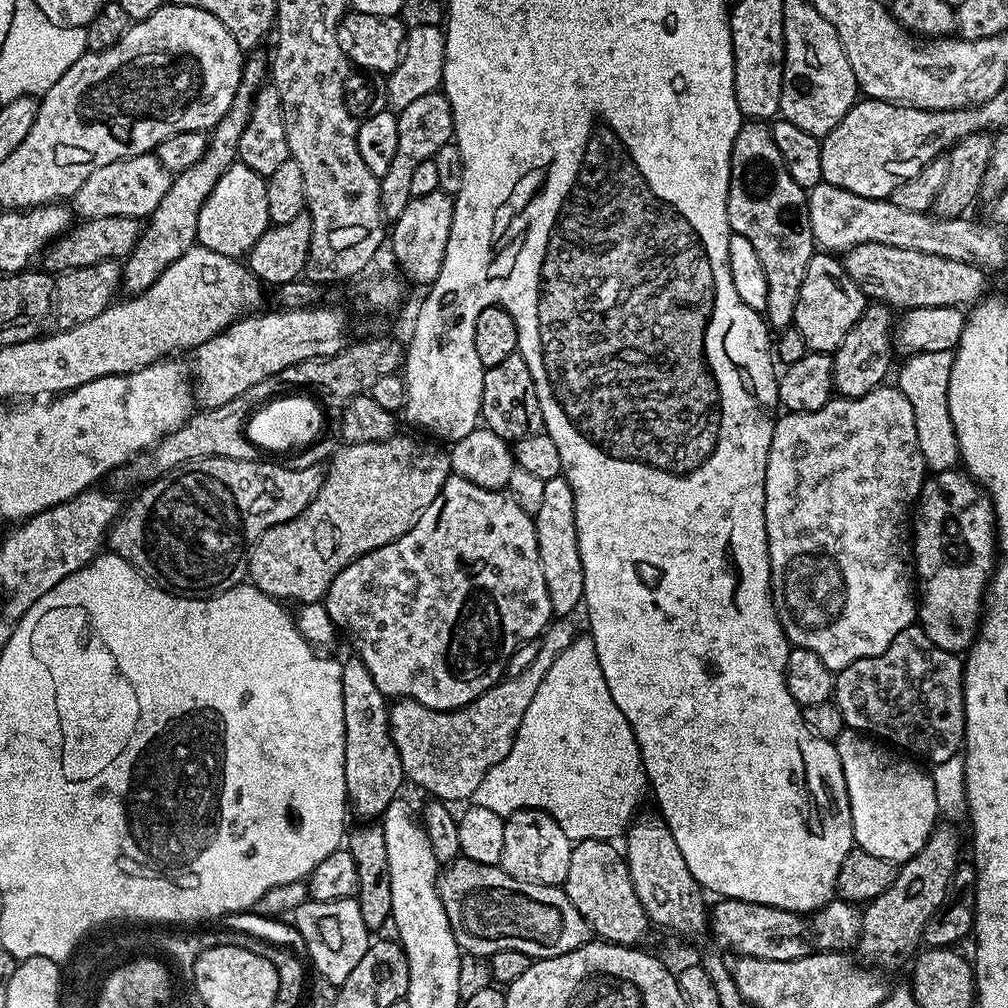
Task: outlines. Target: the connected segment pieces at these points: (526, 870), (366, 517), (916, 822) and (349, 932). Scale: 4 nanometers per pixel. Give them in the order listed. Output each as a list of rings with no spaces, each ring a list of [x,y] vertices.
[[[523,808],[507,817],[502,830],[502,858],[498,867],[522,882],[534,882],[542,886],[563,885],[570,871],[570,854],[574,841],[566,838],[566,833],[548,812],[537,808]]]
[[[397,434],[385,440],[344,444],[341,452],[335,453],[336,464],[327,465],[324,484],[310,506],[306,506],[302,514],[268,528],[256,539],[248,553],[247,579],[258,590],[281,602],[296,600],[297,605],[302,605],[323,601],[330,582],[338,578],[343,568],[350,566],[350,562],[362,554],[378,550],[378,546],[386,546],[406,534],[406,530],[418,522],[422,510],[426,510],[426,506],[438,498],[442,486],[453,475],[452,458],[445,449],[444,452],[440,449],[443,447],[439,443],[431,443],[423,444],[412,436]]]
[[[845,727],[844,733],[834,743],[846,778],[846,790],[852,815],[852,839],[855,847],[866,850],[866,854],[886,858],[897,866],[914,858],[914,854],[918,854],[918,850],[926,846],[932,829],[937,827],[938,817],[941,815],[938,798],[934,798],[934,782],[931,775],[925,769],[923,772],[922,769],[915,768],[912,765],[915,763],[911,759],[897,754],[891,747],[877,742],[865,733],[855,732],[849,727]]]
[[[309,898],[302,906],[296,908],[294,919],[300,929],[300,936],[308,947],[307,959],[310,964],[312,959],[313,966],[332,983],[332,986],[338,986],[346,978],[350,978],[350,970],[358,966],[370,943],[369,937],[364,937],[369,935],[370,929],[362,922],[362,914],[356,910],[355,899],[322,902]]]

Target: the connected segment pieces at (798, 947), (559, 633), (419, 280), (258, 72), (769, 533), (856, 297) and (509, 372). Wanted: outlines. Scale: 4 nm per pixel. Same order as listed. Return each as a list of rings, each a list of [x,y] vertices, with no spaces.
[[[720,898],[715,901],[717,904],[710,908],[710,932],[717,940],[721,949],[736,952],[737,957],[749,956],[750,958],[766,958],[770,962],[790,962],[798,958],[806,958],[814,955],[815,952],[838,952],[848,950],[848,947],[855,945],[860,936],[861,909],[857,905],[850,904],[846,900],[833,898],[824,905],[817,908],[811,914],[803,912],[791,912],[774,906],[766,906],[758,902],[746,902],[745,900],[730,900]]]
[[[568,618],[553,619],[539,637],[540,645],[534,662],[530,662],[522,674],[501,679],[500,683],[466,706],[443,712],[422,706],[422,702],[397,699],[389,707],[388,725],[398,758],[402,758],[405,777],[437,800],[471,801],[489,770],[510,754],[522,726],[522,718],[526,718],[526,709],[530,702],[534,702],[534,694],[538,694],[542,678],[546,678],[546,670],[554,666],[554,658],[558,658],[566,646],[576,641],[578,629],[572,622]]]
[[[439,190],[413,196],[406,210],[402,210],[402,214],[391,225],[392,256],[404,271],[405,281],[413,280],[416,284],[430,286],[438,278],[446,258],[446,242],[450,242],[450,226],[454,218],[452,201],[453,197]]]
[[[252,54],[245,59],[242,78],[238,82],[238,90],[232,103],[221,111],[219,122],[210,129],[206,154],[202,154],[202,158],[198,158],[198,162],[194,162],[190,170],[173,175],[172,184],[166,190],[166,198],[162,198],[152,215],[147,217],[132,252],[122,264],[122,288],[125,293],[146,291],[162,274],[162,270],[166,270],[166,266],[178,262],[178,258],[182,258],[182,254],[186,254],[186,250],[197,243],[198,214],[202,214],[206,198],[210,198],[214,186],[218,186],[218,178],[222,178],[222,174],[226,174],[226,170],[237,163],[238,142],[242,138],[246,122],[250,120],[252,99],[270,72],[269,61],[256,55],[260,54]]]
[[[881,386],[864,396],[833,398],[822,410],[788,412],[776,420],[776,429],[766,458],[766,538],[770,558],[772,601],[789,645],[814,650],[833,674],[867,656],[877,656],[902,634],[913,627],[918,616],[918,596],[914,591],[914,557],[912,555],[912,522],[914,505],[920,498],[920,487],[926,479],[922,450],[918,450],[918,430],[914,427],[914,410],[900,393],[899,387]]]
[[[814,254],[810,258],[794,310],[794,326],[802,334],[809,352],[835,353],[836,348],[842,346],[842,338],[846,338],[858,318],[862,318],[865,307],[864,292],[858,290],[835,255]]]
[[[517,354],[498,362],[498,366],[483,369],[484,381],[480,384],[480,416],[483,427],[494,430],[498,438],[515,442],[533,436],[544,426],[542,406],[538,402],[538,390],[526,366],[524,357]]]

